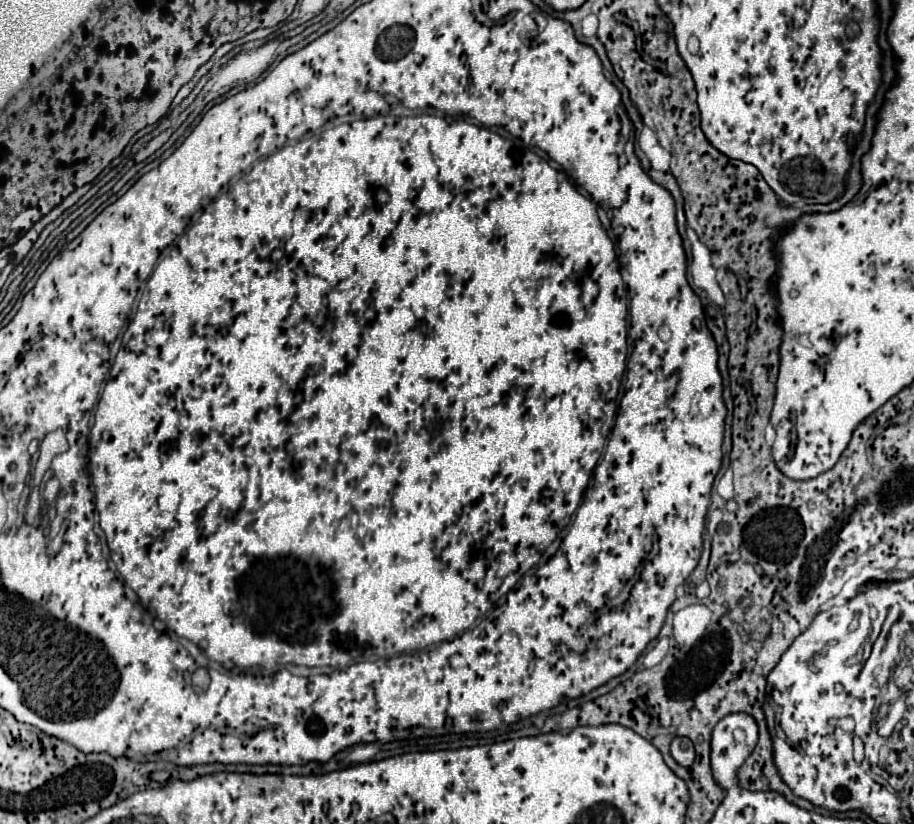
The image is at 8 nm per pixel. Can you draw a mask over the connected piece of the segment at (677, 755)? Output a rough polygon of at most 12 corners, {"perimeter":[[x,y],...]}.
{"perimeter":[[675,737],[671,755],[679,765],[691,767],[695,749],[691,739]]}

